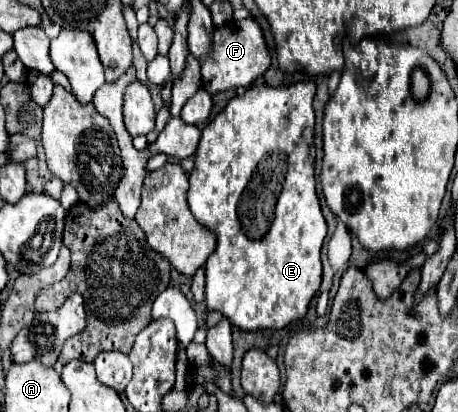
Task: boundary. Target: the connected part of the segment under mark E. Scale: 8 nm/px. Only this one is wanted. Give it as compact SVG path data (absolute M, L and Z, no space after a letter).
M302 81L290 87L268 87L268 85L254 85L246 89L244 95L234 97L222 113L218 113L202 131L200 145L194 155L194 169L190 171L190 187L188 187L188 205L192 215L200 225L210 229L216 235L216 251L208 257L206 269L206 309L220 311L234 327L242 331L260 331L260 329L284 329L296 319L306 317L308 307L316 291L320 289L322 281L322 263L320 263L320 249L328 233L326 219L320 209L320 199L316 193L316 177L314 177L314 157L310 155L310 145L304 139L306 129L314 129L314 99L316 85L312 81Z

